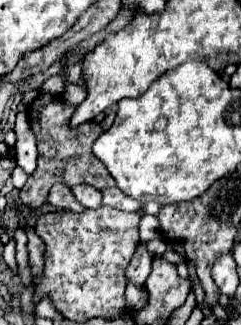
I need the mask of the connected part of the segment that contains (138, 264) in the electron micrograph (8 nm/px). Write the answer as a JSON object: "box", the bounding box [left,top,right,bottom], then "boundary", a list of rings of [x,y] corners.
{"box":[125,243,153,287],"boundary":[[[141,243],[129,263],[129,267],[125,269],[125,277],[127,281],[131,281],[133,285],[137,287],[143,287],[145,285],[145,279],[149,277],[149,271],[151,271],[151,261],[153,261],[153,255],[149,255],[147,247]]]}

